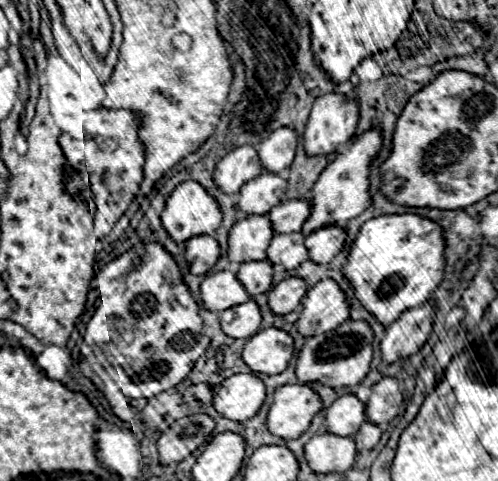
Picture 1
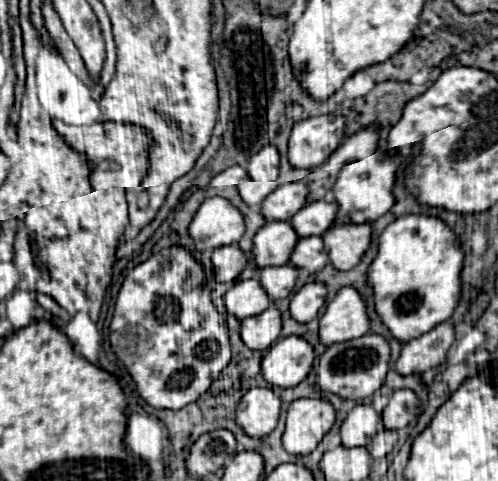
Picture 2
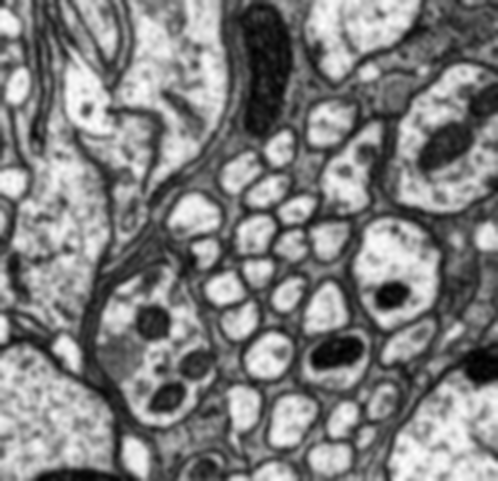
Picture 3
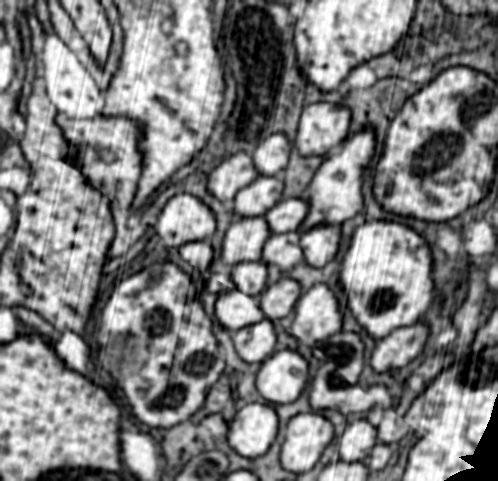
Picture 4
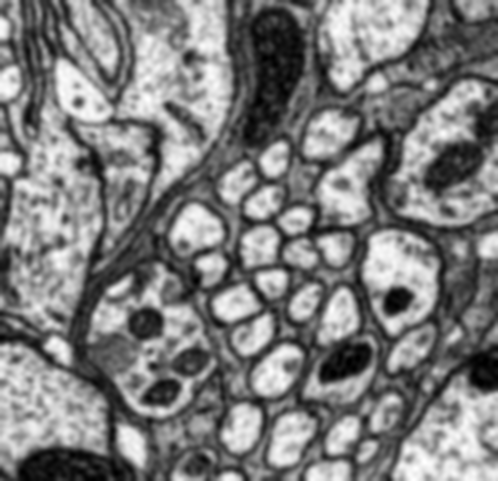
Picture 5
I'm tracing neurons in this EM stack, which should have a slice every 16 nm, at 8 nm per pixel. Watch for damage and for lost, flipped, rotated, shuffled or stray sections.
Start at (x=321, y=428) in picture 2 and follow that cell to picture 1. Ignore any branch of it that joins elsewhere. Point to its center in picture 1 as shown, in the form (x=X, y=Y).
(x=294, y=404)

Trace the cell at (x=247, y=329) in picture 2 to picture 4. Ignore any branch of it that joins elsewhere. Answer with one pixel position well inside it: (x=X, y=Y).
(x=253, y=344)

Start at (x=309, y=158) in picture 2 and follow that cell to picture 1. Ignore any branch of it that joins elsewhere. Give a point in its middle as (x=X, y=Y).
(x=332, y=121)

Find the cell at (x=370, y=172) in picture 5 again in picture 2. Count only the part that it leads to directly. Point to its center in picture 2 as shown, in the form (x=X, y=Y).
(x=364, y=189)

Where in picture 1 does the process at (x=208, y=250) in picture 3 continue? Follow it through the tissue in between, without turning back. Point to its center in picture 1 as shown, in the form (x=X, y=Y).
(x=200, y=254)

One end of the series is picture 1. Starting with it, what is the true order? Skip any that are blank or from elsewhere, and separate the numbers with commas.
1, 4, 5, 3, 2

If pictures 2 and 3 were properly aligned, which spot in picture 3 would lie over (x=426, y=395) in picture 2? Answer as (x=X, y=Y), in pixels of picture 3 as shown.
(x=408, y=386)

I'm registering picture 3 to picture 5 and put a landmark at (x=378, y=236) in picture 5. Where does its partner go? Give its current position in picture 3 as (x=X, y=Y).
(x=373, y=227)

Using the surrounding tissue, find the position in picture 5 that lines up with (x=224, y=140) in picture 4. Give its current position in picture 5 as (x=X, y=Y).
(x=229, y=146)

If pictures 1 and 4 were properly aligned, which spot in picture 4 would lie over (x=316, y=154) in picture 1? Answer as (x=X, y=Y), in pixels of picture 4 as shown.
(x=309, y=156)

